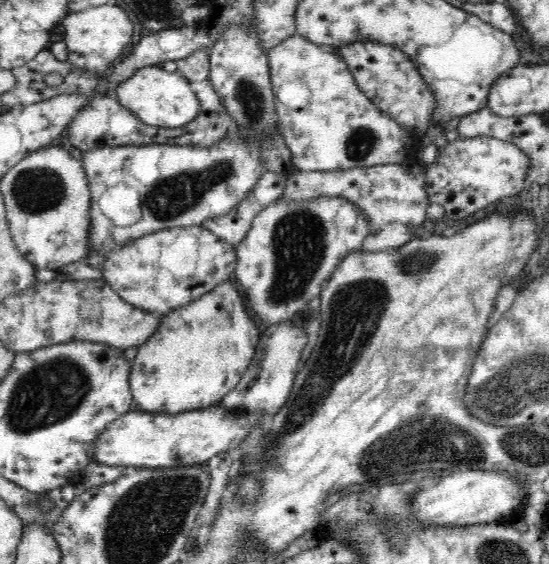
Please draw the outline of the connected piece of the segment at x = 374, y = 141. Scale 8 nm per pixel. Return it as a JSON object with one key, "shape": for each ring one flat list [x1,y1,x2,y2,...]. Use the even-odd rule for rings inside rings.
{"shape":[[296,34,268,53,276,113,281,120,285,143,291,150,291,159,299,170,335,171,405,163,416,154,418,147,409,131,371,103,335,51,318,47],[289,77,301,79,301,83,311,91,309,103,301,109,289,109,277,99,281,85]]}

